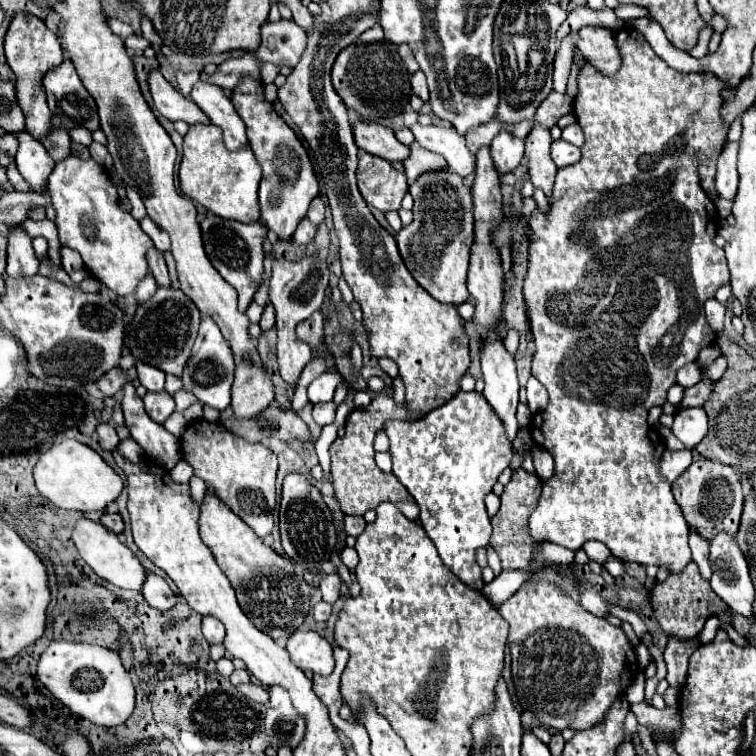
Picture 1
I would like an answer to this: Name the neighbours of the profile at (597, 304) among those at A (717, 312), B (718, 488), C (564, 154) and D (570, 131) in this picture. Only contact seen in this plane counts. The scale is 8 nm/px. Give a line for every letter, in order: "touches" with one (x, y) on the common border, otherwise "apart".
A: touches (706, 317)
B: touches (679, 507)
C: touches (572, 163)
D: touches (583, 133)

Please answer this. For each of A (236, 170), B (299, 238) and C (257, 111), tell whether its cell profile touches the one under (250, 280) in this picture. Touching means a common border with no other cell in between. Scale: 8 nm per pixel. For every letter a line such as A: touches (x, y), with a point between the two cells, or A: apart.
A: touches (231, 219)
B: apart
C: touches (264, 225)

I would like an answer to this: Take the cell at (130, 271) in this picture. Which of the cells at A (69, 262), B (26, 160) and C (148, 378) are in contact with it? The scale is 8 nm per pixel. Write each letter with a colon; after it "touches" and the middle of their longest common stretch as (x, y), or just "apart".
A: touches (76, 250)
B: touches (49, 175)
C: apart

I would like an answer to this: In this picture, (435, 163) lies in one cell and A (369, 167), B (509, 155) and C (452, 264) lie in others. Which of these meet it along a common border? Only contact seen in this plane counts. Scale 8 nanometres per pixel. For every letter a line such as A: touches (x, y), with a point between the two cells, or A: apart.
A: touches (406, 178)
B: apart
C: touches (427, 172)

